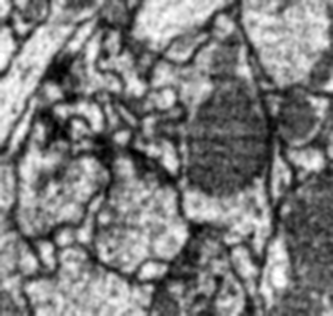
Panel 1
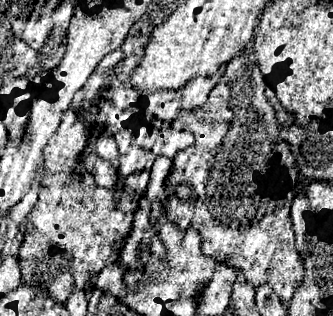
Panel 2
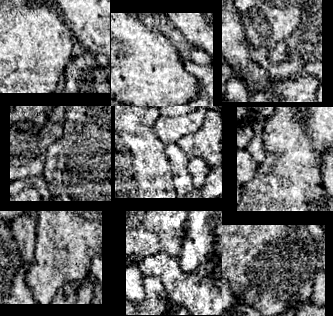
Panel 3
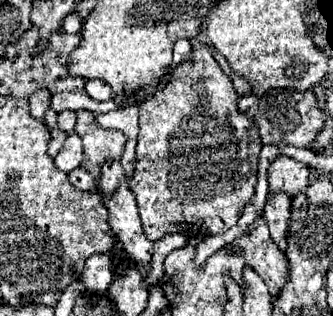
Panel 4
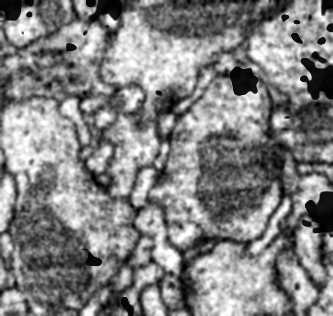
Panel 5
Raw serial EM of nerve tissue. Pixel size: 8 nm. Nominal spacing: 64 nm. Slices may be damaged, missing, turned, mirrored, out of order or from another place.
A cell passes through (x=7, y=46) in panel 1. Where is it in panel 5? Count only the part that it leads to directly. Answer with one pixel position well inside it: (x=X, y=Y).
(x=69, y=234)

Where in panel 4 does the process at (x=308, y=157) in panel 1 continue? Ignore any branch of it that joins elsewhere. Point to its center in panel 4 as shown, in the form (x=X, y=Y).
(x=286, y=175)

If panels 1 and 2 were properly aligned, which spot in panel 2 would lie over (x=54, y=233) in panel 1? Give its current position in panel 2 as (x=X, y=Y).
(x=79, y=273)

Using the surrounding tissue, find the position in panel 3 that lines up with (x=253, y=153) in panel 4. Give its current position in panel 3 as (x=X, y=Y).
(x=56, y=184)

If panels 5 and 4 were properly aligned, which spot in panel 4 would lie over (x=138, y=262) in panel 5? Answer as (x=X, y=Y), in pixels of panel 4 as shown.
(x=113, y=259)

